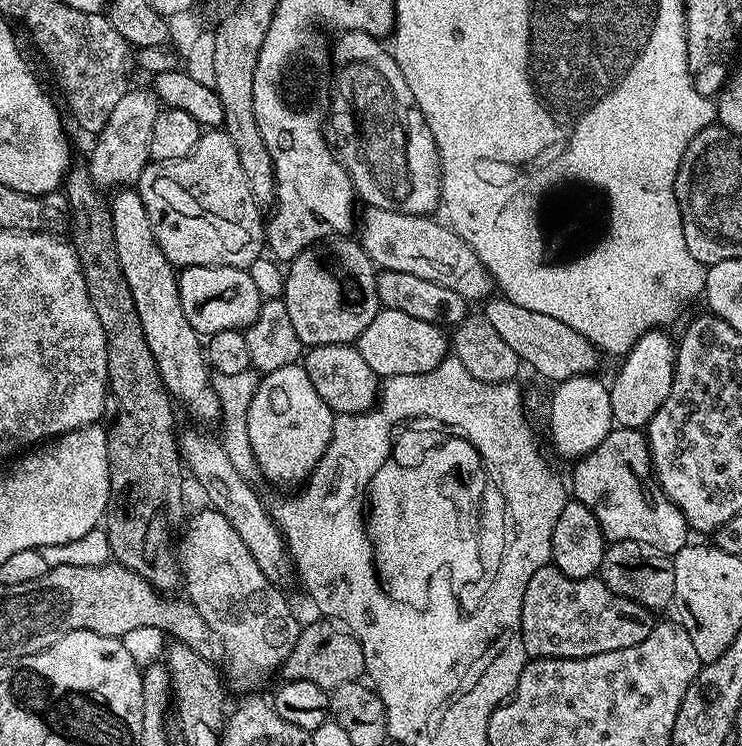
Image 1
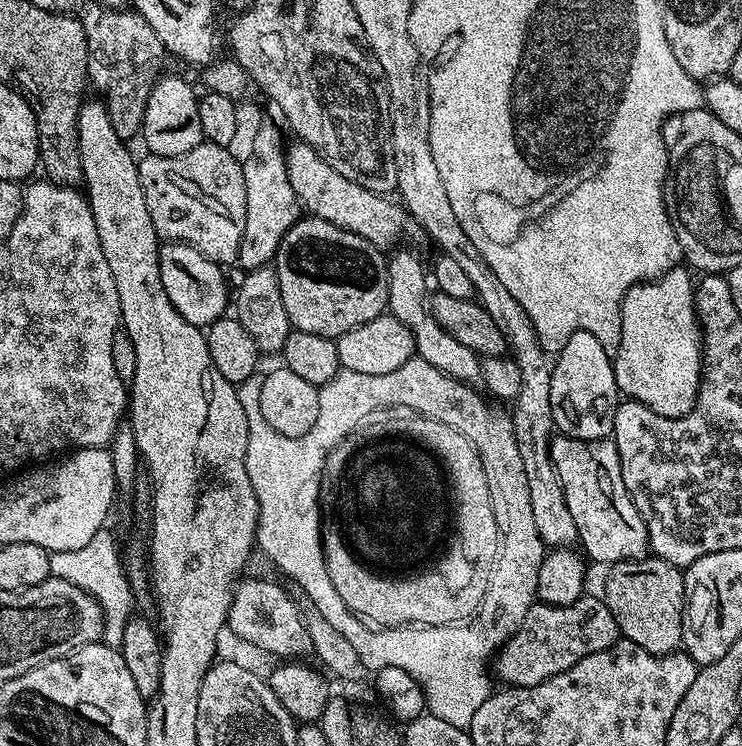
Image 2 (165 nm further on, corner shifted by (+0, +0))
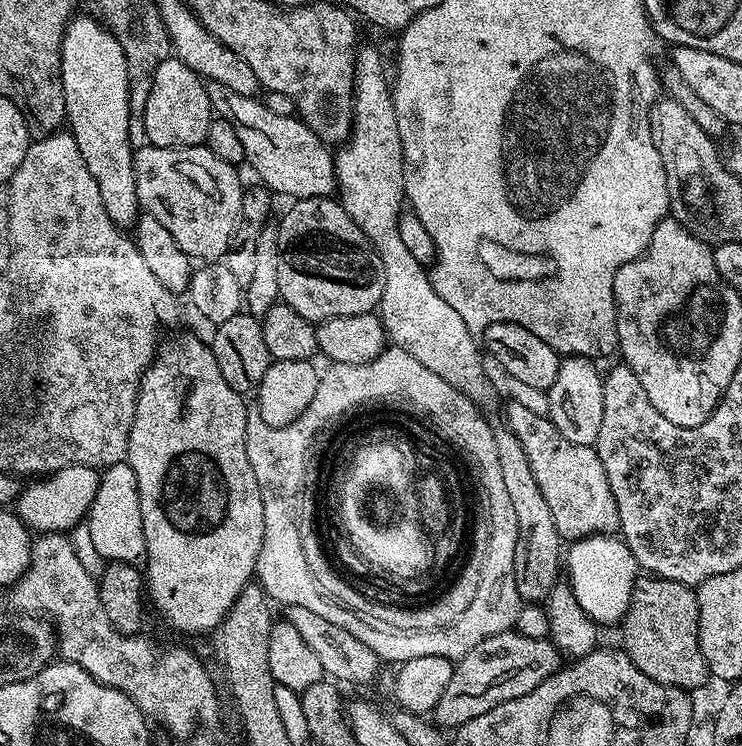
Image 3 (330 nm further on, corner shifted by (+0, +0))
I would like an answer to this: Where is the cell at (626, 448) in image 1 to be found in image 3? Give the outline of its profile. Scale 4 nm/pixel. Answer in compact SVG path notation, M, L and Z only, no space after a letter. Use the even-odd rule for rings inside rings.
M509 403L507 407L506 427L518 438L522 450L526 450L526 462L530 462L534 478L538 478L542 498L546 498L550 506L561 541L615 533L620 527L618 506L614 494L610 494L610 482L606 482L606 470L602 470L602 458L598 458L595 447L562 438L552 420L532 413L527 406Z

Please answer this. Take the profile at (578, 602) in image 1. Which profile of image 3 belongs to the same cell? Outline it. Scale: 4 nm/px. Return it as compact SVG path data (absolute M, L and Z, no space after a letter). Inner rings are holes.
M513 630L494 634L486 638L486 642L478 642L470 654L455 661L454 665L449 685L434 711L435 723L444 730L455 730L478 718L478 714L486 714L486 710L502 702L510 702L510 698L522 698L522 694L530 694L534 686L542 686L546 678L560 671L562 653L551 639L526 638Z

